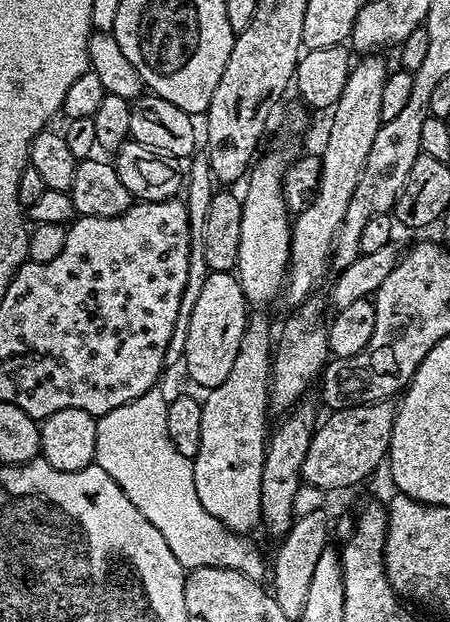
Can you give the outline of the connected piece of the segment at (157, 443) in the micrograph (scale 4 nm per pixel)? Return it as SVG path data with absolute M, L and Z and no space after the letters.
M160 391L144 393L136 397L136 401L128 401L97 420L93 462L104 469L104 473L124 489L128 501L160 529L160 537L164 537L168 549L172 549L172 557L176 557L184 569L232 567L244 573L244 577L262 583L268 575L268 563L262 560L261 549L250 548L245 534L229 531L200 505L194 464L177 451L168 437L168 399Z

